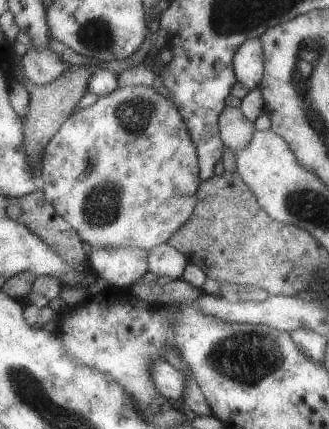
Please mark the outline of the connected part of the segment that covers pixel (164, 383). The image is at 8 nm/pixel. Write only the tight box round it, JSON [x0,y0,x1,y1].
[150,359,186,401]

